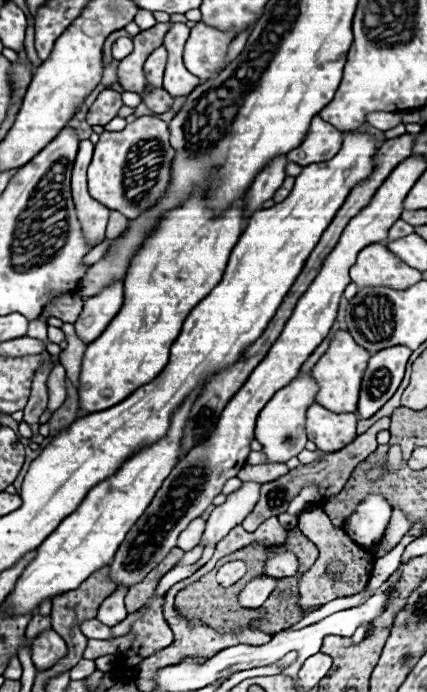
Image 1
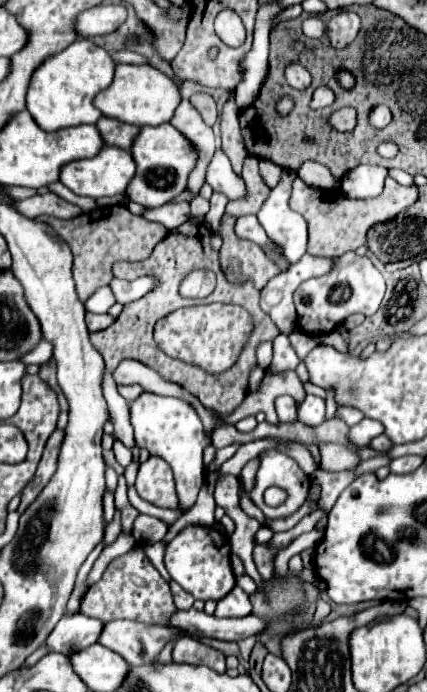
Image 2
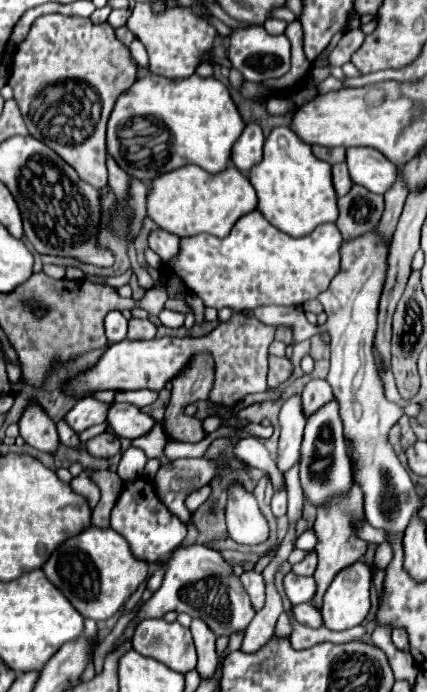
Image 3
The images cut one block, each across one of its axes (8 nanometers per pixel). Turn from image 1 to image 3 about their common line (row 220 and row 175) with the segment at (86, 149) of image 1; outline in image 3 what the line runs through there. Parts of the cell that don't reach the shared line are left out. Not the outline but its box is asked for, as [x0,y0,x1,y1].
[8,14,138,188]

